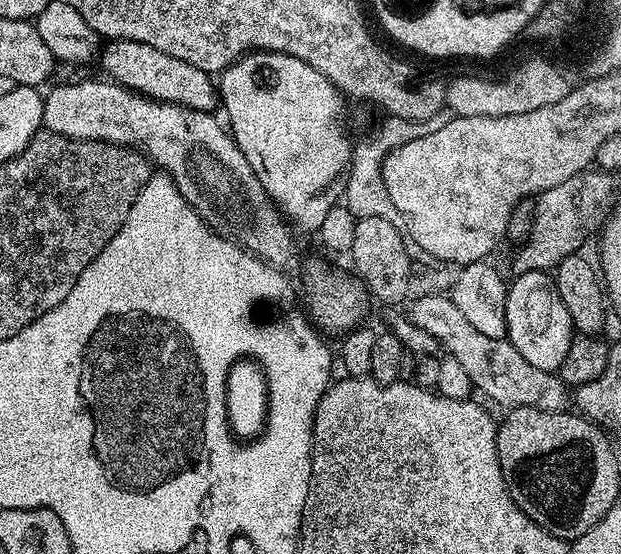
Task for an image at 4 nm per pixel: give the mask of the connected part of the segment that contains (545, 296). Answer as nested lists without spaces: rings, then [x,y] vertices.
[[[525,271],[514,278],[516,280],[508,285],[506,294],[506,337],[532,366],[554,373],[572,344],[573,320],[548,271]]]

